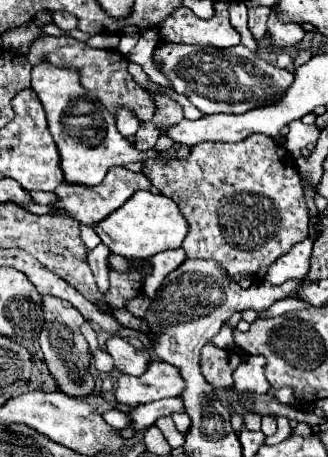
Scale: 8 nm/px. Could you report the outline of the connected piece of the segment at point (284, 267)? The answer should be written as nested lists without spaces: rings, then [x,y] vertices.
[[[312,237],[304,239],[302,243],[296,243],[288,255],[282,255],[272,263],[272,267],[266,273],[266,279],[272,285],[282,285],[290,279],[306,279],[310,269],[310,255],[312,255]]]

